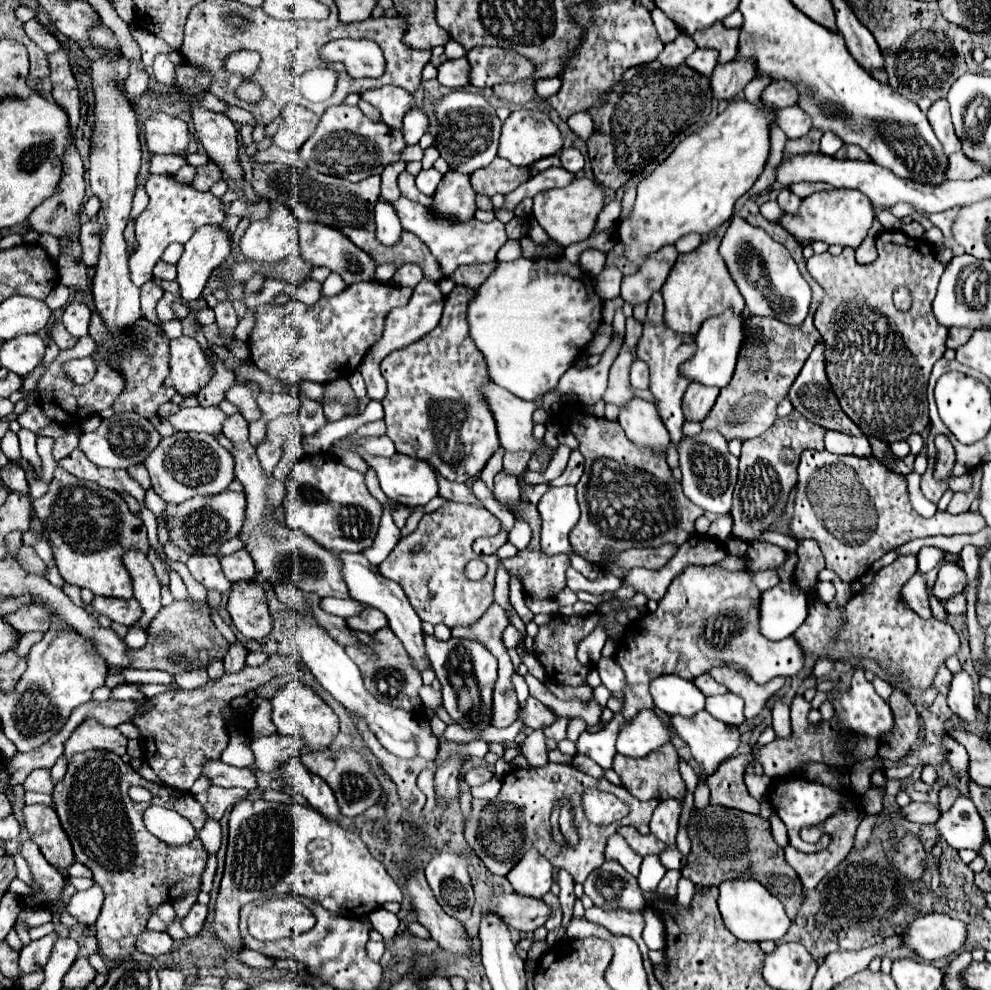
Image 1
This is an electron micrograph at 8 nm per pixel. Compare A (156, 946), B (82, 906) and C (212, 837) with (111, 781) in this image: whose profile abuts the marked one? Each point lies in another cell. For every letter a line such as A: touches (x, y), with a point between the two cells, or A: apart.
A: touches (134, 941)
B: touches (103, 899)
C: touches (200, 838)

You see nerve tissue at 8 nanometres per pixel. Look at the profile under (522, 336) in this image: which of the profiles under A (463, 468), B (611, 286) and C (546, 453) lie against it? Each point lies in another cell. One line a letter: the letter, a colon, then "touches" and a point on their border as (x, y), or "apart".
A: touches (474, 340)
B: touches (597, 290)
C: touches (514, 394)

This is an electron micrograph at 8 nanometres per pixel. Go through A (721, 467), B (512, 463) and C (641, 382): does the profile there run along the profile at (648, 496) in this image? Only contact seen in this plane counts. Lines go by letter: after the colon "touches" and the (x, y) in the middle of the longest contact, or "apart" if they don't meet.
A: touches (690, 499)
B: apart
C: apart

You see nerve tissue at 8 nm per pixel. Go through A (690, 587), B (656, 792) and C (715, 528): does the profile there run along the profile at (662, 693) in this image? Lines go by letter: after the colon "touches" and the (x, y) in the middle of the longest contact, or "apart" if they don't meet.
A: touches (660, 676)
B: apart
C: apart

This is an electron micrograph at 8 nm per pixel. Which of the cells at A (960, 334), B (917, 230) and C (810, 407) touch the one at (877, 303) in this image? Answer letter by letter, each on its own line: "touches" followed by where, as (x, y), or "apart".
A: touches (946, 339)
B: touches (910, 236)
C: touches (836, 394)

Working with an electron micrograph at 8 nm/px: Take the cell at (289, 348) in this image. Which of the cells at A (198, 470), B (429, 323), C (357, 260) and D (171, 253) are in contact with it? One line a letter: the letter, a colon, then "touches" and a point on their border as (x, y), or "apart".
A: apart
B: touches (383, 327)
C: touches (359, 281)
D: apart

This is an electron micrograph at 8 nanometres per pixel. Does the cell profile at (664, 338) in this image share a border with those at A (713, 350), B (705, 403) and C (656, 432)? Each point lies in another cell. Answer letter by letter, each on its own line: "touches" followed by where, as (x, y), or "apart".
A: touches (688, 360)
B: touches (681, 402)
C: touches (663, 423)

